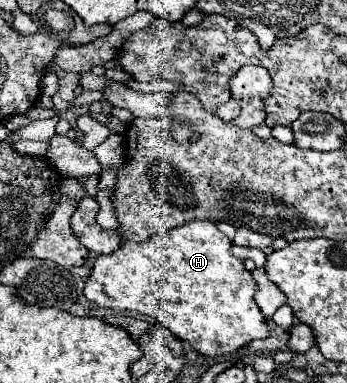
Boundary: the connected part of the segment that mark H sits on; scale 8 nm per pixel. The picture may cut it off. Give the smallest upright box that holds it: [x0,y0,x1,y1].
[84,220,268,356]

